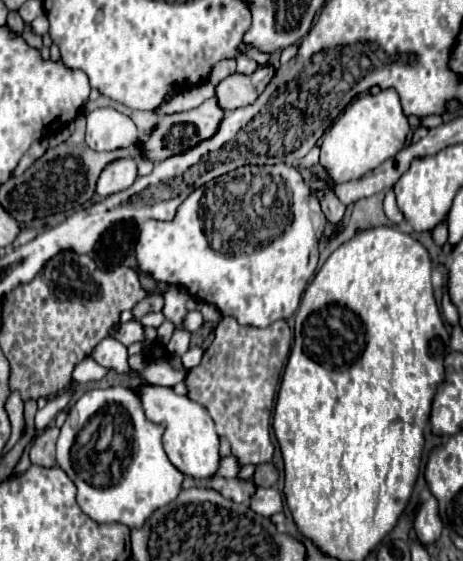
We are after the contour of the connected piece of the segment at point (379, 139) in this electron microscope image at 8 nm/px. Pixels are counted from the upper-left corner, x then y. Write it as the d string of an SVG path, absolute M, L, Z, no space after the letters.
M393 89L381 91L379 95L355 97L333 127L323 135L319 165L327 171L333 181L361 179L367 171L379 167L385 159L395 155L407 139L409 123L401 111L399 95Z

